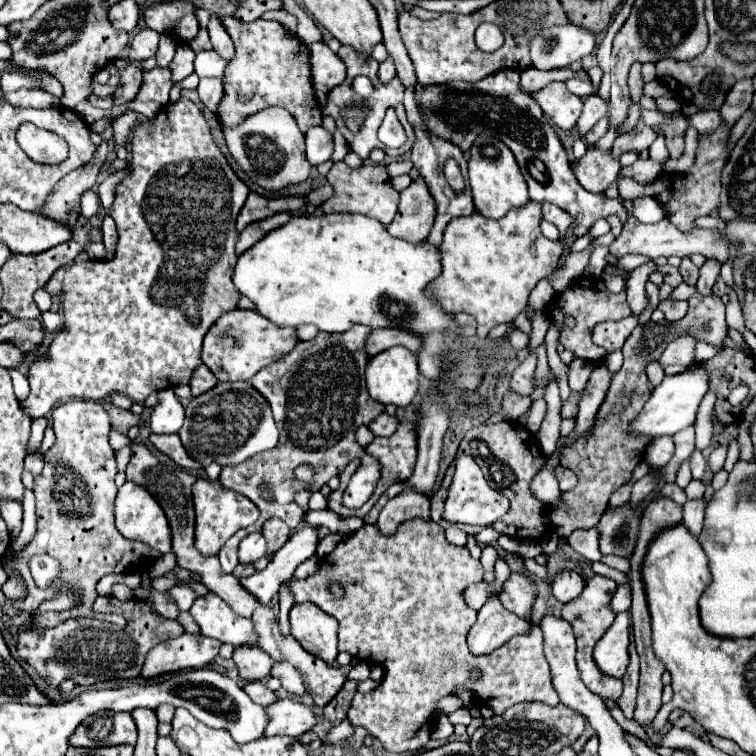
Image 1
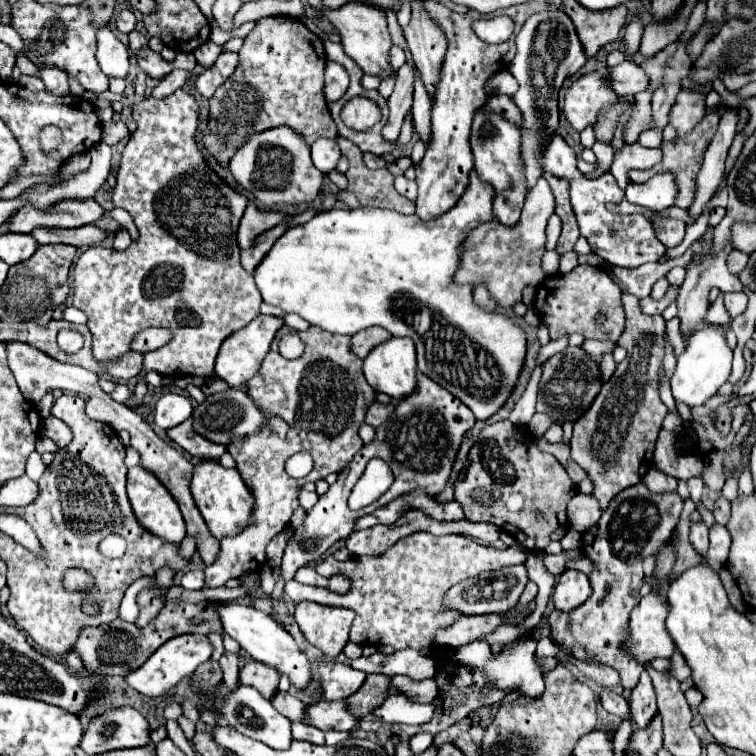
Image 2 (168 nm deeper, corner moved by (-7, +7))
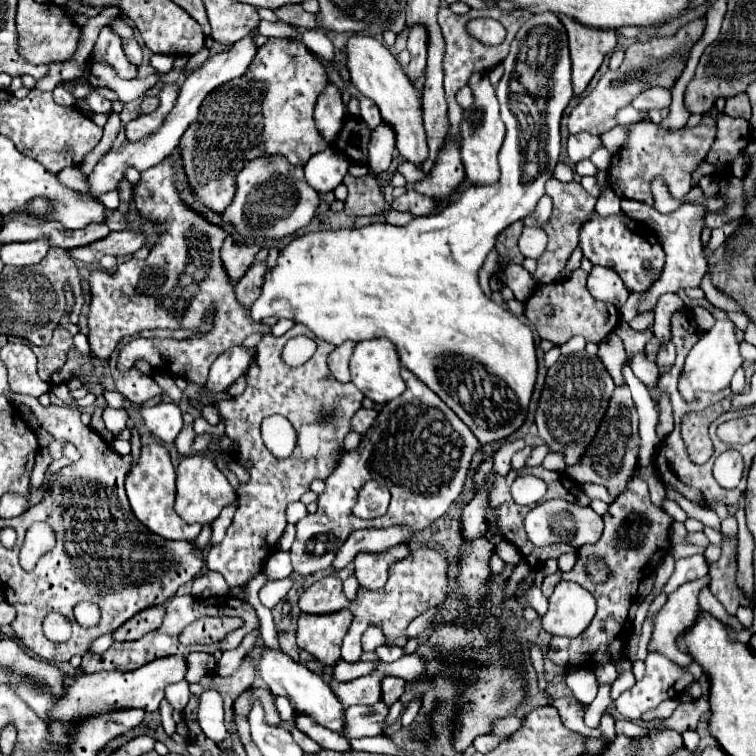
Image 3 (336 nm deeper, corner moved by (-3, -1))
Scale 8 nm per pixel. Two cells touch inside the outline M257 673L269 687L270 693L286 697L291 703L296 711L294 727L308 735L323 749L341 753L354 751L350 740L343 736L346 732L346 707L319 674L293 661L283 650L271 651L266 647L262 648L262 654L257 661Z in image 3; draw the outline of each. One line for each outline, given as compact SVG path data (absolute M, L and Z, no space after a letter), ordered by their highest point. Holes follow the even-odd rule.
M262 648L262 654L257 661L257 673L269 687L270 693L288 699L296 714L311 717L311 720L330 729L331 732L342 735L346 732L346 707L342 701L339 701L330 685L323 681L319 674L313 673L305 665L293 661L283 650L271 651L269 648Z
M296 714L293 726L300 729L305 735L308 735L310 739L313 739L323 749L341 753L354 751L350 740L347 740L340 733L334 733L330 729L322 727L307 715Z

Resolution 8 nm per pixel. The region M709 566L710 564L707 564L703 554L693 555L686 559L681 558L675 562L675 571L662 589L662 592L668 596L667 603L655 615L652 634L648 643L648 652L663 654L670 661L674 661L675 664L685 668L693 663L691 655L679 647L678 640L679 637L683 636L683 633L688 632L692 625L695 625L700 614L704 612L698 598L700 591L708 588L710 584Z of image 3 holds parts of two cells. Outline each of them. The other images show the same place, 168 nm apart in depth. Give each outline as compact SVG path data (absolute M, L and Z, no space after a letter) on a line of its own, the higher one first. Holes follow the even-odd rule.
M703 554L693 555L675 562L675 568L671 577L662 589L666 596L671 596L677 588L689 581L696 581L709 574L709 566Z
M710 575L701 577L701 579L696 581L689 581L677 588L674 593L671 593L671 596L668 596L667 603L655 615L652 634L648 643L648 652L663 654L670 661L674 661L675 664L685 668L693 663L691 655L685 653L679 647L678 640L679 637L683 636L683 633L688 632L692 625L695 625L695 622L699 620L700 614L703 614L704 611L699 604L698 598L700 591L708 588L710 581Z

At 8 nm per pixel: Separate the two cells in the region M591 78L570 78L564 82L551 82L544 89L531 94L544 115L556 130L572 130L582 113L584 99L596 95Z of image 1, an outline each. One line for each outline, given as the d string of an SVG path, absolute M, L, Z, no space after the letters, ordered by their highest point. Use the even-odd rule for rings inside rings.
M570 78L570 80L565 81L565 87L568 87L568 91L573 92L576 96L582 97L582 99L596 95L596 92L598 92L594 88L591 78Z
M551 82L544 89L531 94L532 99L539 104L544 115L549 118L556 130L564 133L572 130L582 113L584 99L568 91L564 82Z

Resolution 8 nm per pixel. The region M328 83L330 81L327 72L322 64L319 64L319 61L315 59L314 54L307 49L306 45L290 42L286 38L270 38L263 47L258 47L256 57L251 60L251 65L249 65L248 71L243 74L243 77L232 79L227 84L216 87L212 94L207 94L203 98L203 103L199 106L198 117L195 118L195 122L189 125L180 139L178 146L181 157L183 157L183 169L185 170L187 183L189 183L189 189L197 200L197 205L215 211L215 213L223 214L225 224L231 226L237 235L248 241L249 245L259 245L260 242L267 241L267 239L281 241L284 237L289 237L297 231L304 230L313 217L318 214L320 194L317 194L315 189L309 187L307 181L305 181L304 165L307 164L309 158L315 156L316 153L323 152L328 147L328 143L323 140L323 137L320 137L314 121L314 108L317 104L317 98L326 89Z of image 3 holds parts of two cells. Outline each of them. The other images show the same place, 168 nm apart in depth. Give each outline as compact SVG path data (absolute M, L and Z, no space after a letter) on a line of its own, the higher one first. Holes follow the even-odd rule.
M270 38L263 47L258 47L256 57L251 60L243 77L232 79L216 87L212 94L207 94L199 106L198 117L185 130L178 145L187 183L197 205L222 214L235 197L237 174L249 161L282 156L291 165L304 168L309 158L327 149L328 143L316 129L314 108L328 83L327 72L306 45L286 38Z
M282 156L260 157L249 161L237 174L233 202L225 209L223 219L248 244L262 241L281 241L295 232L304 230L318 214L320 194L305 181L304 168L291 165Z

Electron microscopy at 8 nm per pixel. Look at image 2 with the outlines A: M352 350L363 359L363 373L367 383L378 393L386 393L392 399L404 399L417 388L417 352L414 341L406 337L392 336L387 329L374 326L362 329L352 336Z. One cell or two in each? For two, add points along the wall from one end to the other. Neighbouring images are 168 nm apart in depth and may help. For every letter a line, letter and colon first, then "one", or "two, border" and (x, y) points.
A: two, border (392, 337), (377, 344), (364, 357), (364, 360)

